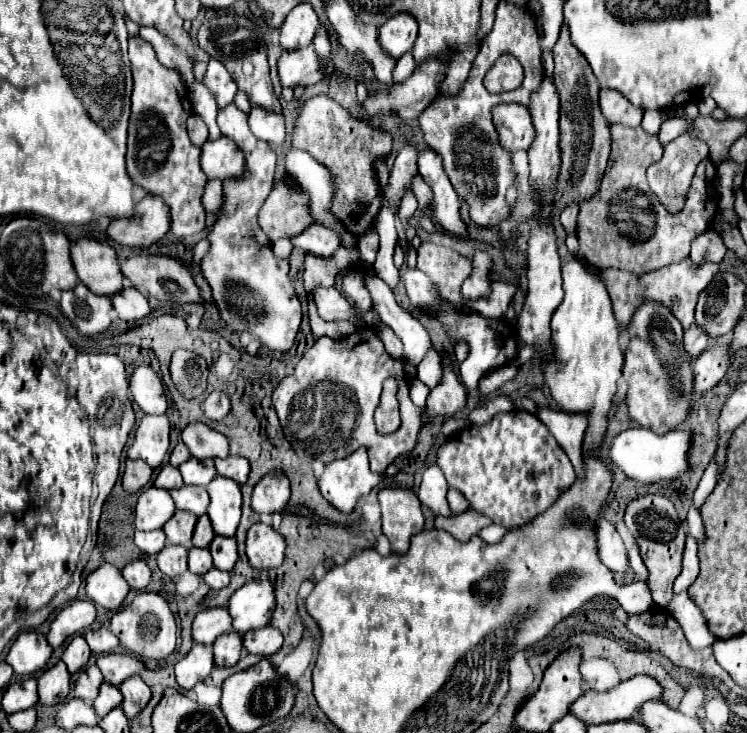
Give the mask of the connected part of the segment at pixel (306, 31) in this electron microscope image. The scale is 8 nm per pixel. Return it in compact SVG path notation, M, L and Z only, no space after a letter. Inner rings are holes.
M297 4L293 12L285 16L281 26L281 46L283 50L297 50L309 46L319 28L319 18L311 4Z

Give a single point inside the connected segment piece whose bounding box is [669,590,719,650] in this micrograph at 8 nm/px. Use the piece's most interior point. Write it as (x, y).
(686, 612)

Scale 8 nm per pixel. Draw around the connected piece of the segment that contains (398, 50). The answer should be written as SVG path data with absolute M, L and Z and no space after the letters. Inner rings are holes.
M399 12L391 16L379 28L379 42L383 50L387 50L393 58L403 56L409 52L417 38L417 20L409 12Z

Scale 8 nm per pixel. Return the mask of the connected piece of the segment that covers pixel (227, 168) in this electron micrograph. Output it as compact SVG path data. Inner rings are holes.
M221 136L217 140L207 140L201 146L201 170L209 180L239 176L243 174L243 154L231 138Z

